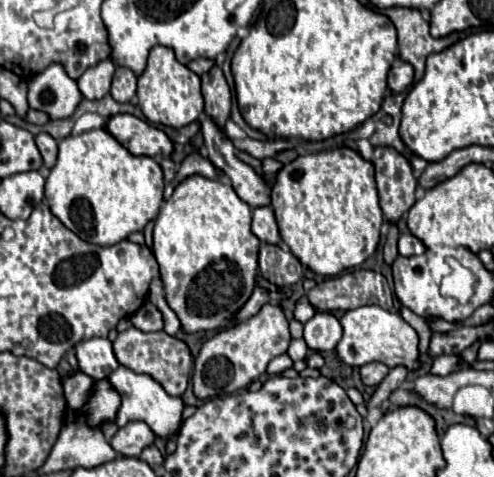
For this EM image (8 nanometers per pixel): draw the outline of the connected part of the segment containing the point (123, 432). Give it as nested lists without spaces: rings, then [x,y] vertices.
[[[131,421],[113,435],[111,447],[119,455],[137,457],[141,449],[153,445],[153,441],[155,441],[155,433],[143,421]]]

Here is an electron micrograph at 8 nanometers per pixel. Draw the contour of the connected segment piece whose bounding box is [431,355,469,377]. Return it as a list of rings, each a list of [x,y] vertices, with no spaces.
[[[441,355],[433,361],[433,367],[431,367],[431,373],[433,375],[439,375],[439,377],[445,377],[449,373],[453,373],[455,369],[461,369],[461,367],[469,367],[469,365],[459,365],[459,359],[457,355]]]

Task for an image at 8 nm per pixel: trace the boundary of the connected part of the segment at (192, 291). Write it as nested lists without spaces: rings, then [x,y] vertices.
[[[191,175],[175,187],[153,225],[153,255],[159,263],[165,301],[179,317],[183,333],[223,329],[235,321],[237,311],[247,303],[255,289],[259,243],[261,241],[251,233],[251,207],[239,199],[231,185]]]

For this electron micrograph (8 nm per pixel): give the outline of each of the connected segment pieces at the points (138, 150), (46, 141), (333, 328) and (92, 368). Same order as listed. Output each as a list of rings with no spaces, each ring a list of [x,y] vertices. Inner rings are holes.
[[[111,115],[105,123],[105,131],[133,155],[169,157],[173,153],[173,143],[161,129],[151,127],[147,121],[133,115]]]
[[[41,132],[35,136],[35,143],[45,161],[45,167],[51,169],[57,161],[58,144],[48,133]]]
[[[315,313],[303,331],[303,339],[311,351],[333,351],[341,339],[341,323],[331,313]]]
[[[93,337],[75,345],[79,371],[86,374],[110,374],[119,367],[109,339]]]

